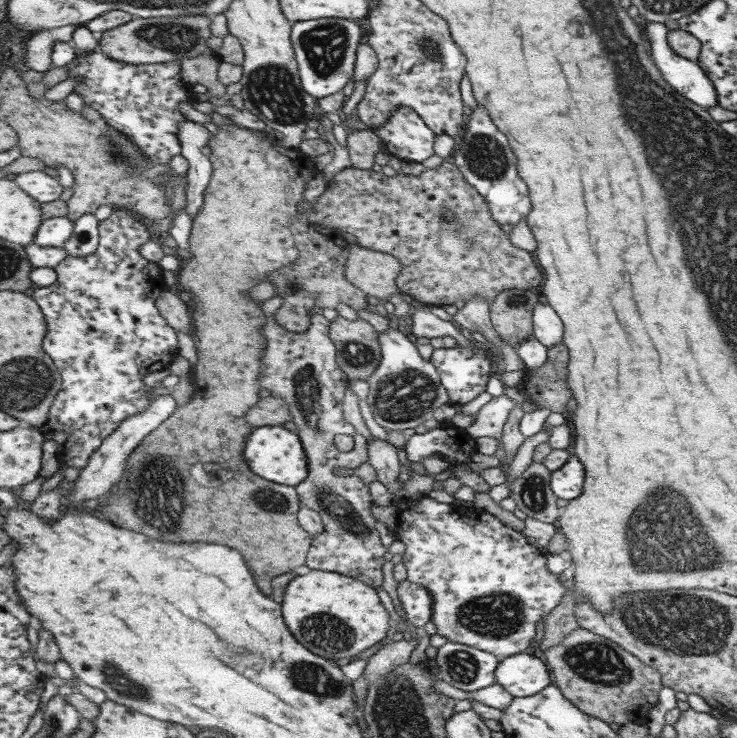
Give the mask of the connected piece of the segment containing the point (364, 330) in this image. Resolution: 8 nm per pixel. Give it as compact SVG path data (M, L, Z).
M337 316L332 321L330 329L333 343L336 343L339 364L344 374L349 380L362 380L368 382L380 368L383 361L382 344L380 342L380 332L365 319L360 317L357 320L347 320Z

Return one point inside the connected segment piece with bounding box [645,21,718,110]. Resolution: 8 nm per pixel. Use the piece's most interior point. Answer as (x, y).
(686, 77)

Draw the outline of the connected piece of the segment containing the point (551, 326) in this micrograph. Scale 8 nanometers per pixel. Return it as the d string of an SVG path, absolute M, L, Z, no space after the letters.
M545 300L534 310L534 337L547 349L563 342L563 322L559 313Z

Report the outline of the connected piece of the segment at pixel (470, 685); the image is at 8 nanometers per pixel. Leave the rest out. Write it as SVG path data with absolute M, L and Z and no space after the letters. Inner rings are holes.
M458 642L437 648L434 660L439 679L461 691L473 692L497 683L497 655Z

